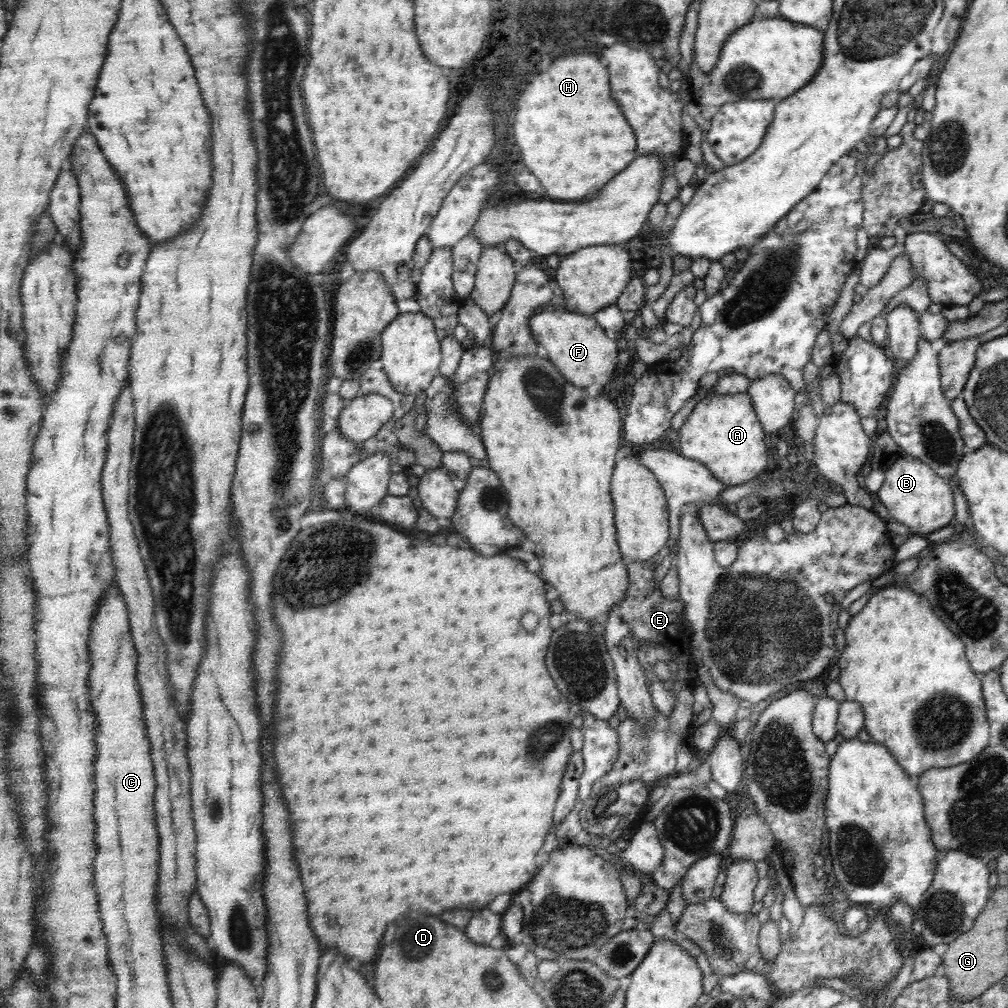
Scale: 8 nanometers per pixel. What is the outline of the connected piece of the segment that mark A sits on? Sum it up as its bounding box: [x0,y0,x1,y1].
[679,393,768,486]

